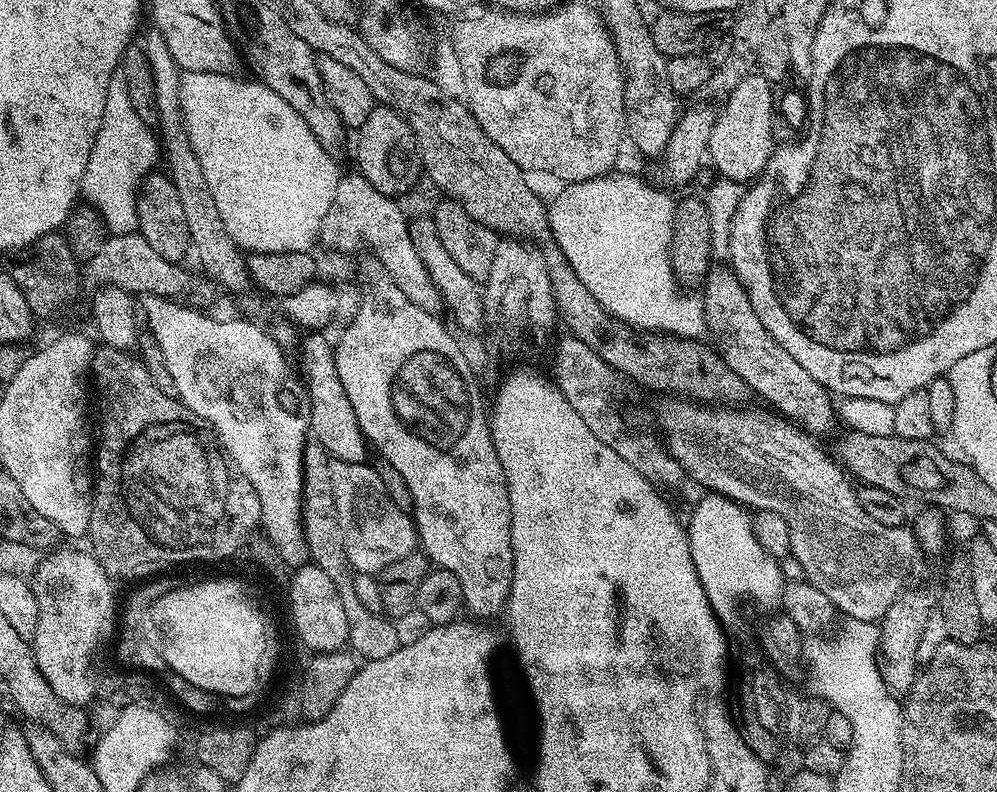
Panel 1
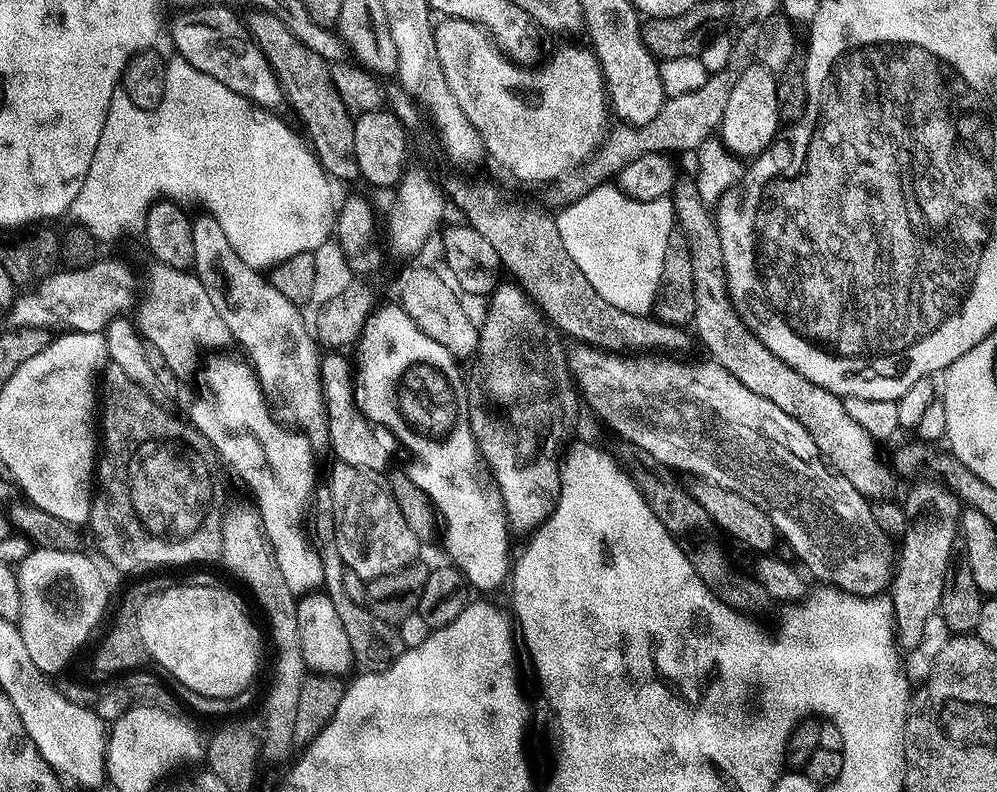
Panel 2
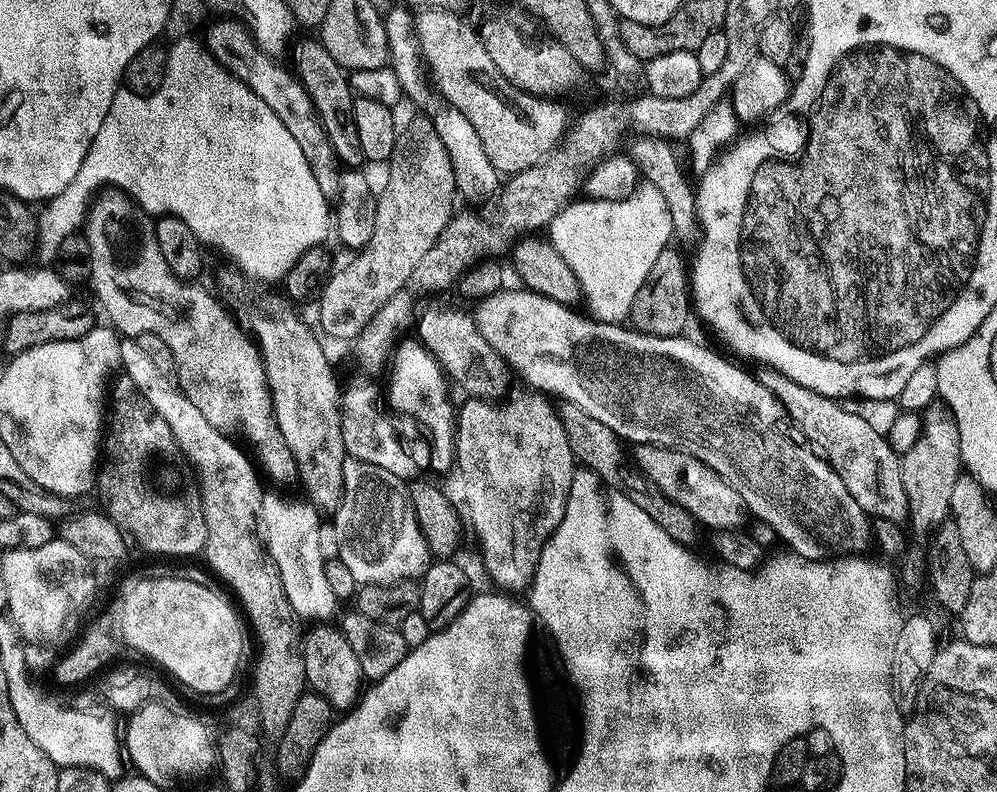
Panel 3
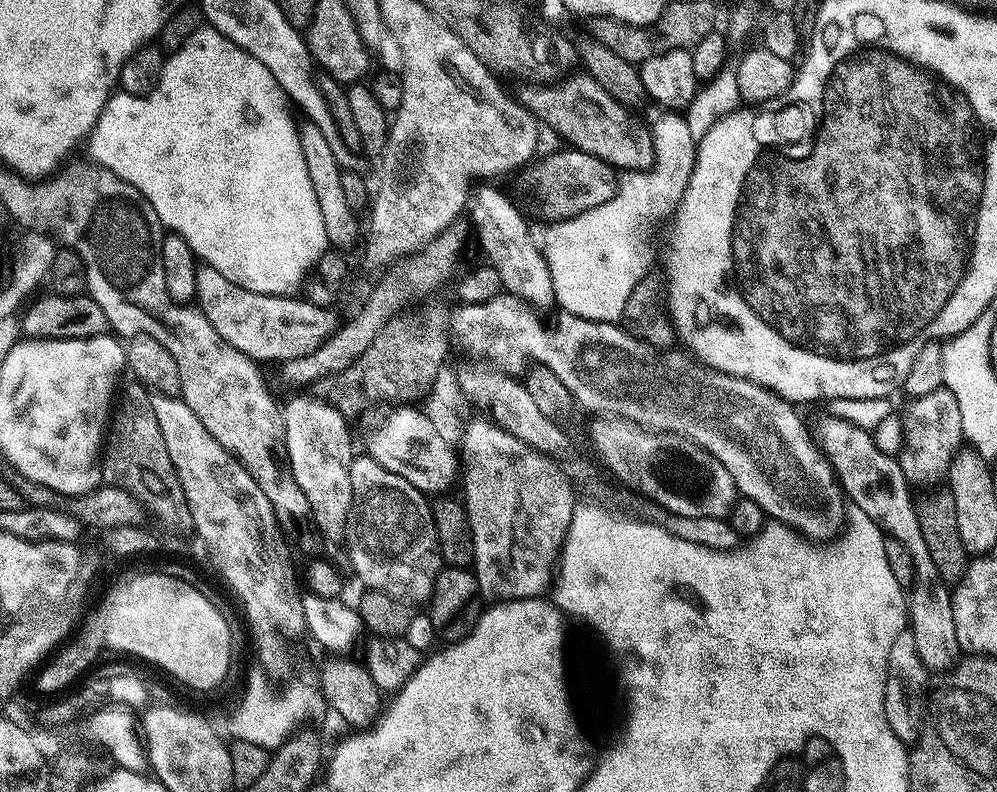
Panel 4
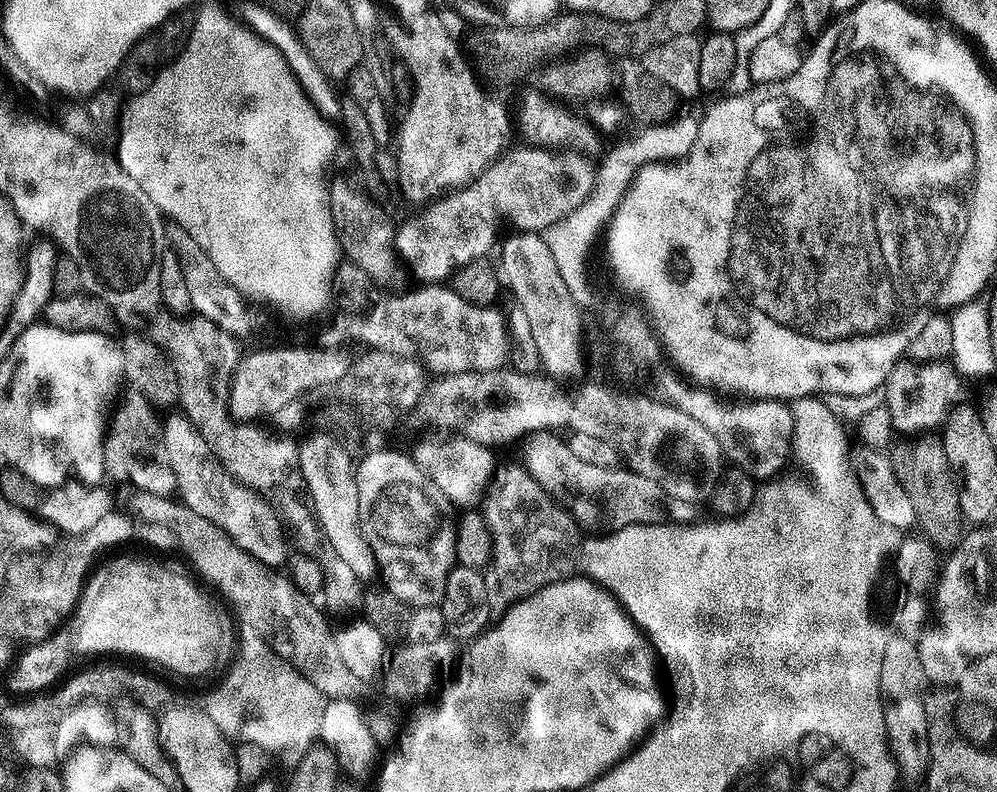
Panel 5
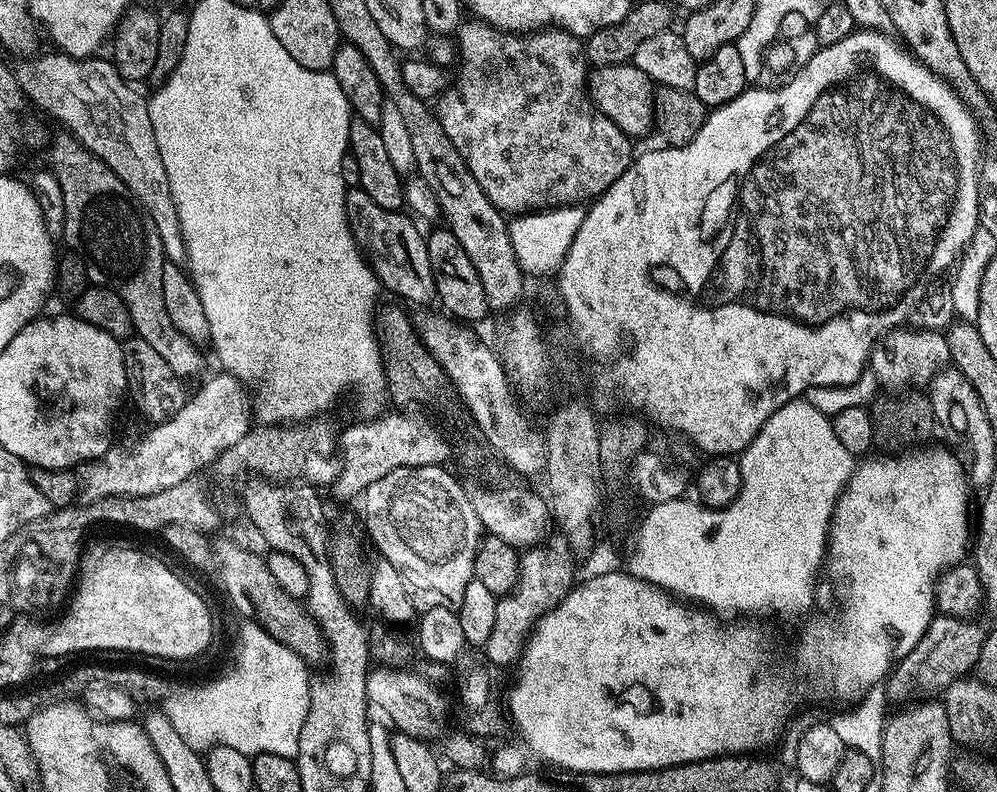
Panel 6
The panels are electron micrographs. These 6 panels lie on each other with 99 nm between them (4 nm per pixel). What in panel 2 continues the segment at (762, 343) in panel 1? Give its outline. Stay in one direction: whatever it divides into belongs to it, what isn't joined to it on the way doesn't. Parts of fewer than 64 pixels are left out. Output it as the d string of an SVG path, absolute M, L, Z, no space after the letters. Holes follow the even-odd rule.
M681 175L671 193L672 210L678 232L684 236L686 246L693 260L694 314L691 327L696 327L696 336L704 343L711 359L721 364L726 371L734 374L746 390L770 398L778 410L786 410L814 438L821 457L830 465L837 476L846 478L858 494L869 500L887 500L893 495L892 487L896 480L890 469L880 457L877 441L872 439L850 414L846 414L843 399L830 390L802 378L782 358L770 354L762 342L740 320L739 314L728 297L728 280L724 274L722 244L716 229L715 215L704 205L704 196L700 188L690 177Z

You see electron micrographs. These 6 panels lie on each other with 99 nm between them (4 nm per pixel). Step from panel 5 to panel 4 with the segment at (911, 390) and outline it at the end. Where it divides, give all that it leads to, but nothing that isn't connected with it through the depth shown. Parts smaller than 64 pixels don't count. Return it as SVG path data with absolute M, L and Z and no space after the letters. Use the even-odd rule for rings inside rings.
M946 387L930 394L909 399L902 411L904 421L904 448L898 457L902 474L909 482L934 480L947 473L950 462L965 443L962 430L962 410L958 410L958 398Z

